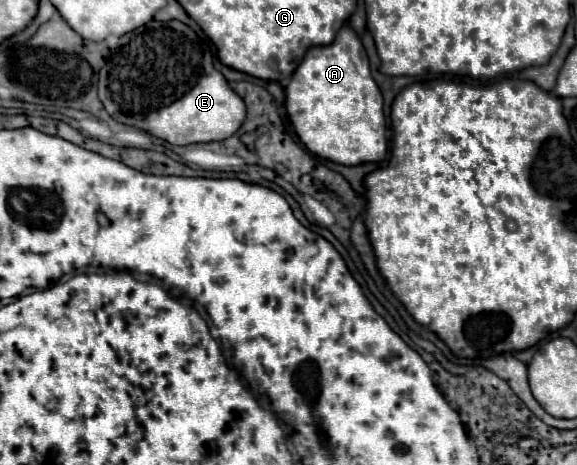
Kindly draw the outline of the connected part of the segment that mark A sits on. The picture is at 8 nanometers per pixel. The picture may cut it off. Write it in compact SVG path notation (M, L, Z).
M345 25L341 27L337 39L329 47L313 47L307 51L305 59L291 75L285 87L285 107L291 119L291 125L301 139L301 143L315 155L341 163L341 165L361 165L361 163L379 163L387 155L385 139L385 115L383 115L383 97L377 83L371 77L369 59L363 55L365 49L357 39L355 31Z

